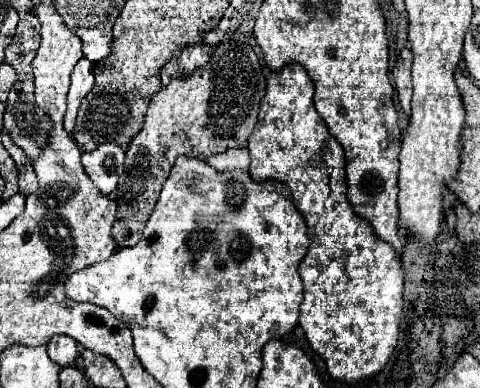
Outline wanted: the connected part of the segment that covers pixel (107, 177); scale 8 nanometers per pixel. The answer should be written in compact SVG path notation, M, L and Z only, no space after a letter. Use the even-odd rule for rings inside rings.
M101 143L95 151L81 155L87 175L103 193L111 193L123 173L125 151L117 143Z

